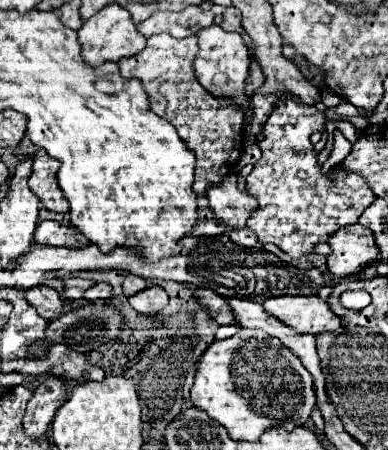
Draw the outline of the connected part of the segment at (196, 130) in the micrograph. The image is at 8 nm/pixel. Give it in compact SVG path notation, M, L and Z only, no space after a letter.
M153 35L147 39L147 47L137 53L135 57L127 57L119 61L119 73L121 77L135 77L143 83L143 89L149 97L149 105L153 113L159 113L163 119L167 119L179 133L179 137L185 141L189 149L193 149L197 163L195 163L195 193L201 195L209 187L215 187L221 183L225 175L231 173L233 165L237 163L241 151L243 151L243 111L239 105L233 105L233 101L221 101L221 97L213 97L207 89L199 85L193 73L193 57L197 53L197 37L187 37L187 39L171 39L169 35Z

